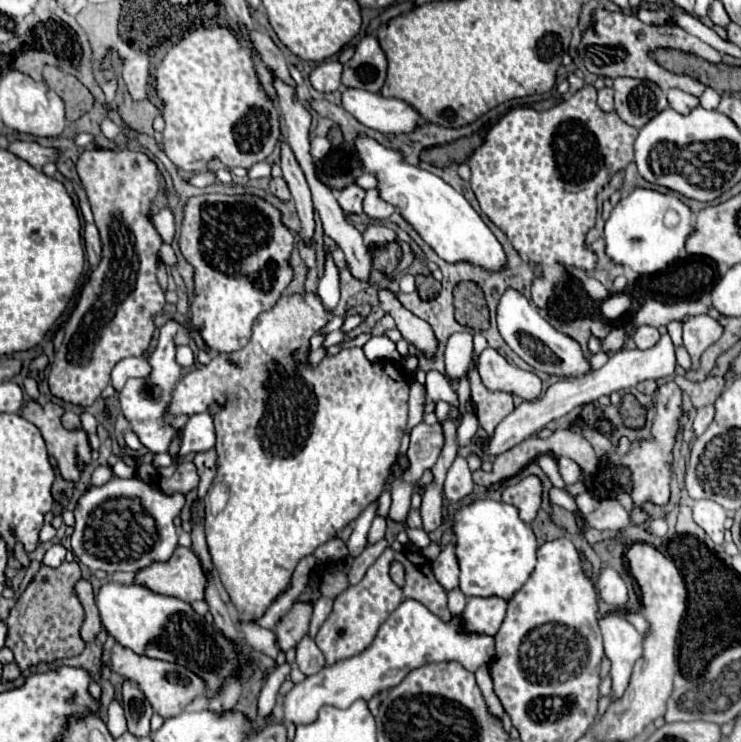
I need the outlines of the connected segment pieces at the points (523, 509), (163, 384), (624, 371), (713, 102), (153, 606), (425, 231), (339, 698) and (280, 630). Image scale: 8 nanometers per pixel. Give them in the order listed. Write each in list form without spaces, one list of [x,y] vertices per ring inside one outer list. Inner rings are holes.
[[[533,475],[521,479],[517,485],[511,485],[503,491],[503,503],[517,507],[521,521],[531,523],[541,505],[541,481]]]
[[[169,319],[161,327],[157,351],[149,357],[149,363],[153,367],[151,375],[147,379],[127,381],[127,385],[119,393],[121,413],[129,421],[131,429],[139,435],[141,443],[145,447],[149,447],[153,453],[165,453],[171,439],[175,437],[175,431],[173,431],[173,427],[169,427],[169,419],[165,417],[165,409],[171,401],[171,391],[173,391],[173,387],[175,387],[175,383],[179,381],[179,375],[181,375],[181,367],[175,363],[175,343],[173,343],[173,337],[175,337],[177,329],[179,329],[179,323],[173,321],[173,319]]]
[[[661,335],[657,345],[653,345],[647,351],[641,351],[641,349],[621,349],[615,355],[611,355],[609,361],[601,369],[597,369],[593,373],[587,373],[583,377],[575,377],[573,381],[561,379],[561,381],[553,383],[541,397],[537,397],[537,401],[523,401],[519,407],[513,409],[513,413],[509,413],[497,425],[493,435],[487,435],[485,439],[479,439],[479,447],[481,447],[483,453],[487,453],[491,457],[497,457],[497,455],[509,451],[513,445],[519,445],[523,439],[531,437],[533,433],[541,431],[553,419],[563,417],[571,409],[581,407],[585,403],[593,403],[601,395],[609,395],[613,391],[623,391],[623,389],[635,387],[639,381],[645,381],[645,379],[673,377],[675,375],[675,367],[677,367],[675,345],[673,345],[669,335]]]
[[[705,89],[705,93],[701,95],[699,101],[705,109],[715,109],[719,105],[719,99],[721,99],[721,95],[715,89]]]
[[[105,583],[97,595],[97,607],[103,627],[123,647],[151,659],[183,665],[197,673],[205,681],[209,699],[217,695],[217,689],[221,689],[221,681],[225,681],[225,677],[241,677],[243,683],[245,675],[251,677],[257,671],[257,663],[245,659],[237,641],[225,637],[213,623],[207,623],[203,615],[177,597],[157,595],[141,585]]]
[[[361,135],[355,145],[363,171],[375,173],[379,177],[379,191],[381,197],[401,209],[401,215],[405,221],[409,221],[417,233],[435,249],[435,253],[445,259],[447,263],[471,263],[485,271],[503,271],[507,265],[507,255],[503,251],[503,245],[497,241],[497,237],[491,233],[491,229],[485,225],[485,221],[479,217],[479,213],[467,203],[467,199],[455,191],[451,185],[447,185],[437,175],[413,167],[407,161],[403,161],[401,153],[385,149],[377,141]]]
[[[405,599],[379,627],[373,643],[359,655],[349,659],[335,661],[333,665],[325,665],[319,673],[305,677],[305,681],[297,683],[287,699],[283,697],[285,719],[299,723],[311,723],[317,717],[317,711],[323,705],[333,707],[349,707],[357,699],[373,699],[375,695],[397,687],[413,669],[427,663],[441,661],[459,661],[465,669],[475,673],[481,665],[487,665],[493,657],[493,637],[489,635],[473,635],[459,631],[459,619],[453,617],[451,623],[443,623],[439,617],[429,613],[425,605],[415,599]]]
[[[297,601],[293,609],[277,623],[277,641],[283,651],[289,651],[291,647],[297,647],[299,641],[307,635],[309,621],[311,621],[313,605],[305,605],[303,601]]]

